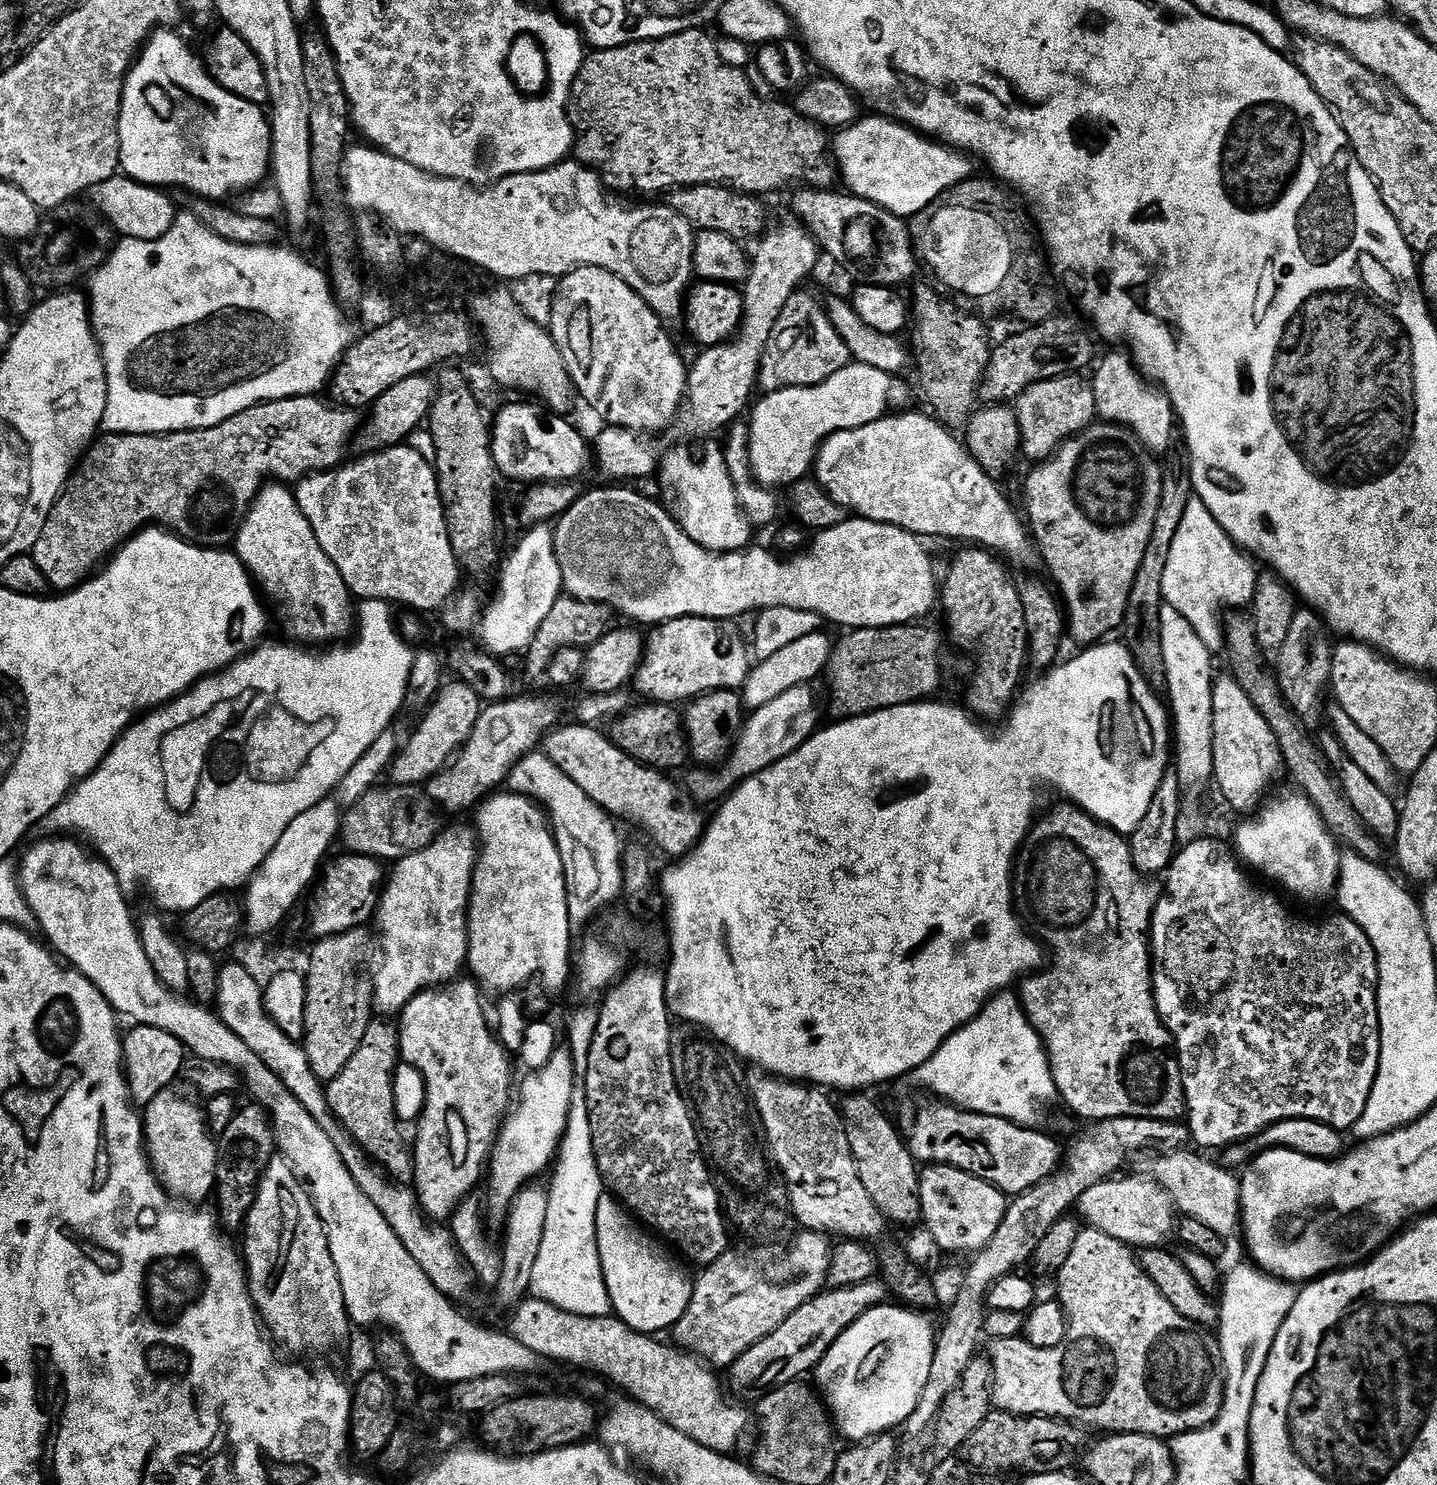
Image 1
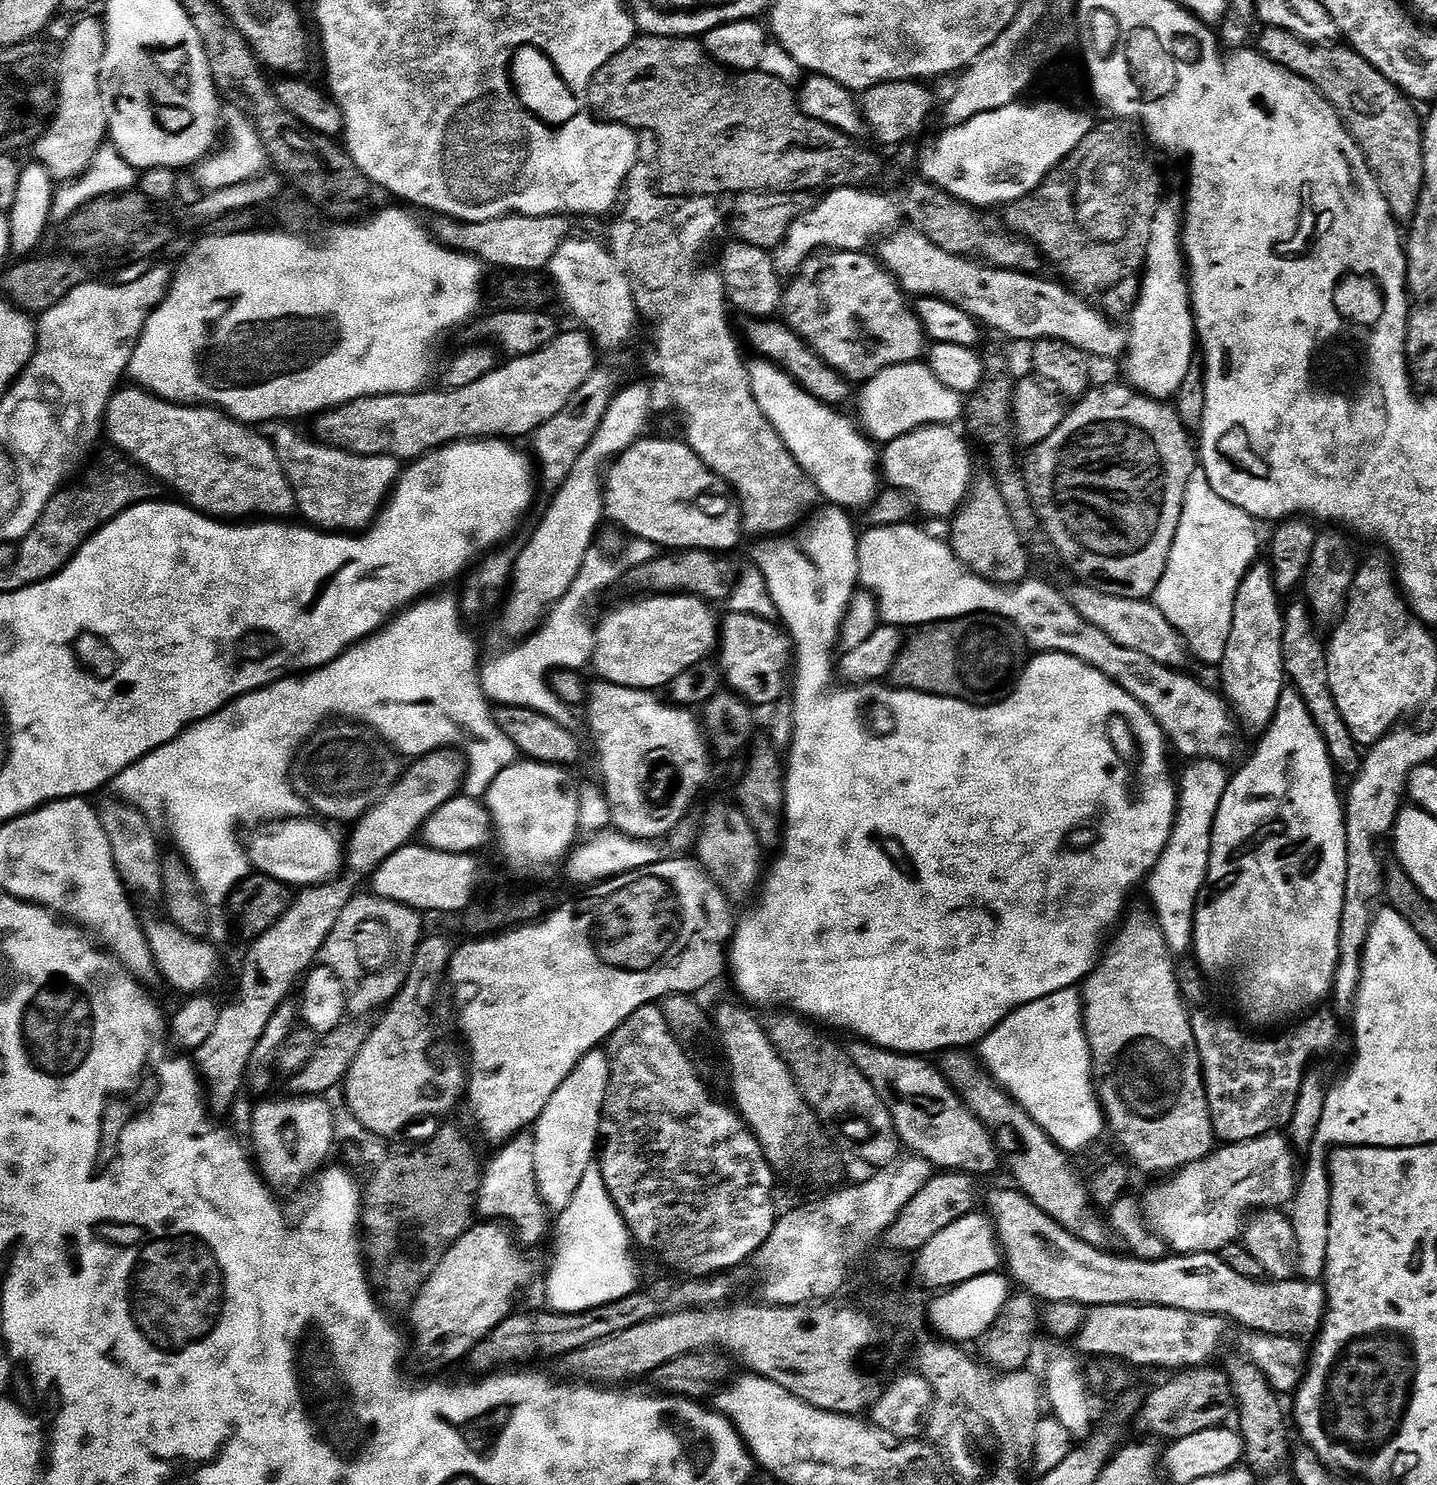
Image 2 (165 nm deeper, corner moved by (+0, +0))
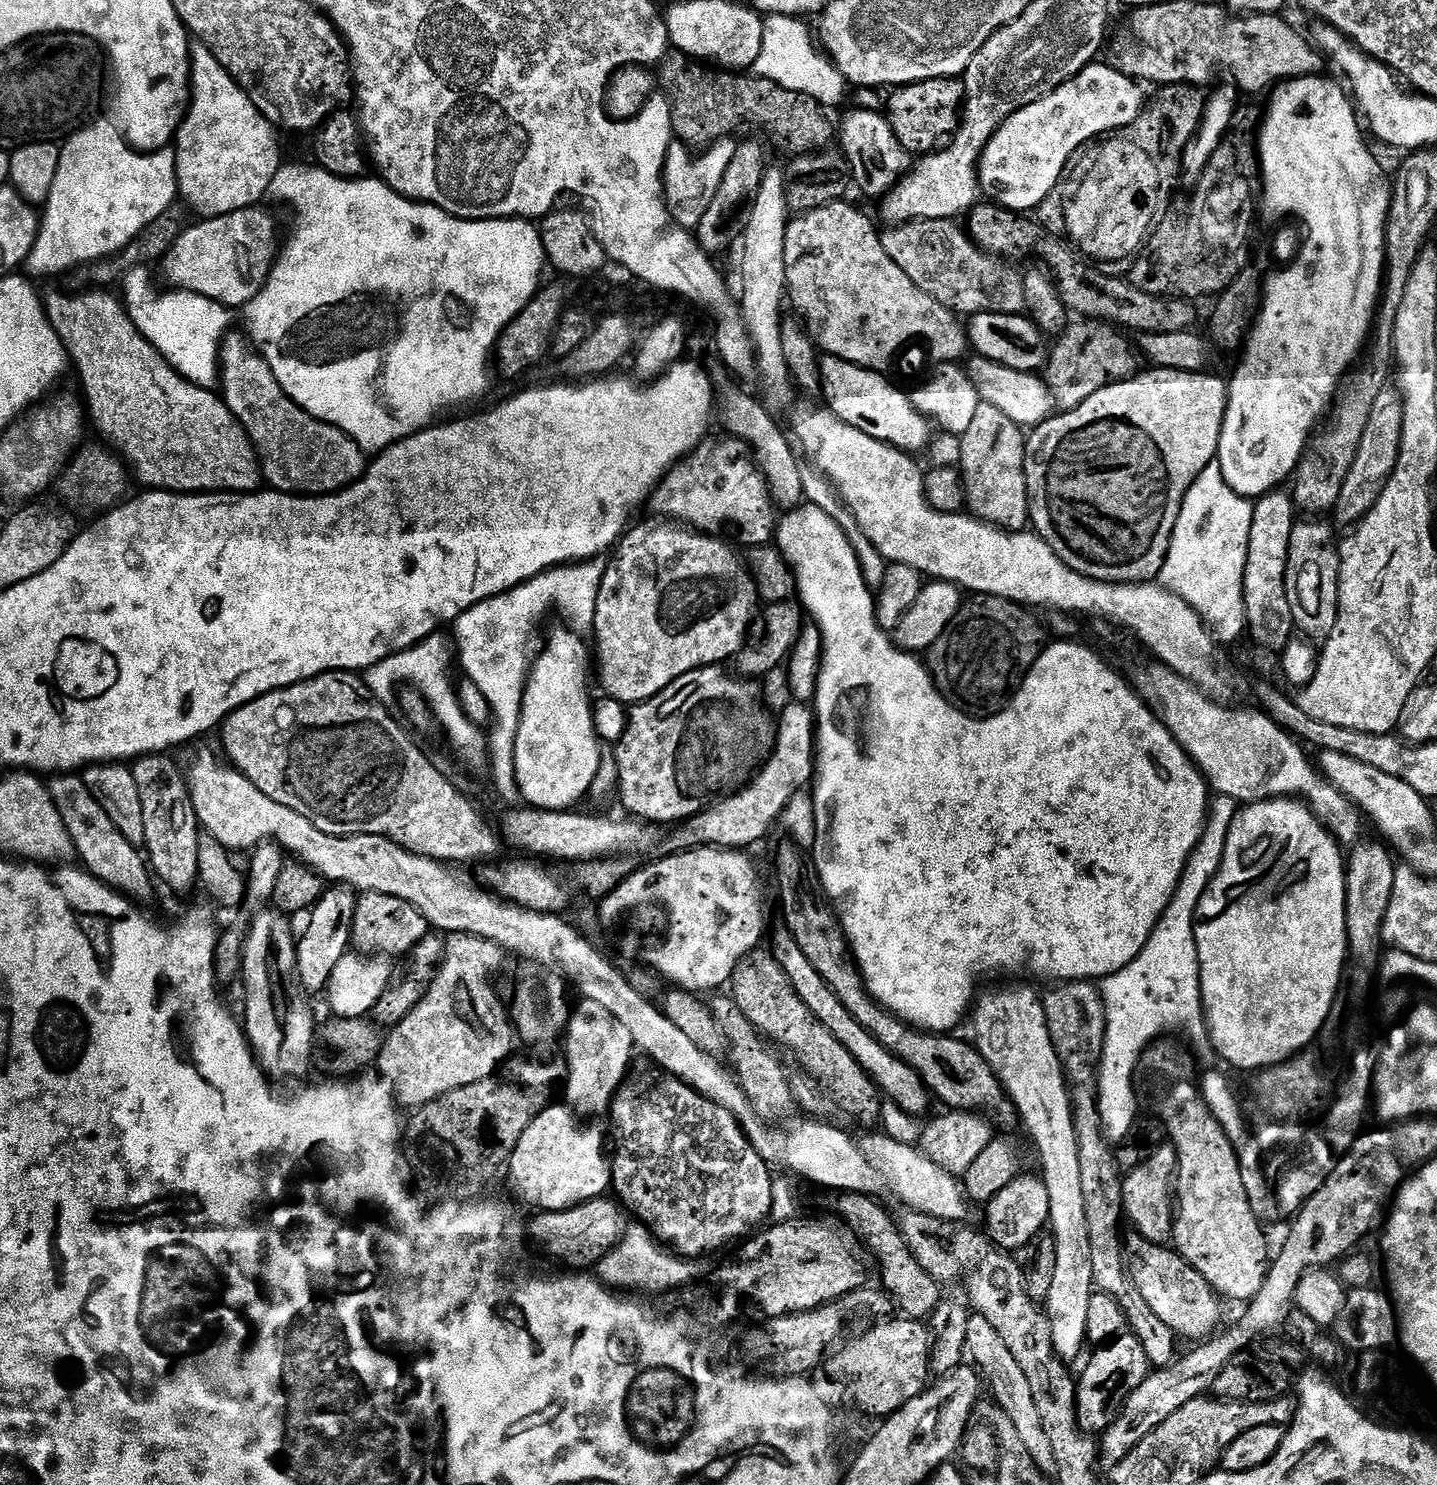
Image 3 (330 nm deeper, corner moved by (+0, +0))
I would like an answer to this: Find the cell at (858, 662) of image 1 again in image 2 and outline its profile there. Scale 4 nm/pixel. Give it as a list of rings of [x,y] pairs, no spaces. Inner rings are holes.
[[[977,614],[960,616],[957,620],[938,620],[913,632],[916,633],[905,639],[890,673],[891,683],[895,687],[907,688],[910,692],[925,692],[931,696],[945,696],[951,700],[965,700],[967,704],[987,706],[1003,700],[1012,691],[1026,660],[1026,645],[1019,632],[1001,616]]]

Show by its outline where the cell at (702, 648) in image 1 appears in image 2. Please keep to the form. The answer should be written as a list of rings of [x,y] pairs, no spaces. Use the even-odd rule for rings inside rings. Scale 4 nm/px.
[[[729,611],[718,628],[718,667],[722,680],[737,696],[753,706],[774,702],[785,695],[784,675],[789,675],[794,649],[783,627],[750,614]]]

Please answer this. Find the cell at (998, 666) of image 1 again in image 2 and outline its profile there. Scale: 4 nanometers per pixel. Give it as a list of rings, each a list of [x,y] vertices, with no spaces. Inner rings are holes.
[[[988,474],[977,475],[968,489],[963,504],[951,517],[952,533],[946,536],[952,552],[960,563],[968,567],[973,574],[992,584],[1011,586],[1029,579],[1028,563],[1030,557],[1014,530],[1013,520],[998,492],[998,486]]]

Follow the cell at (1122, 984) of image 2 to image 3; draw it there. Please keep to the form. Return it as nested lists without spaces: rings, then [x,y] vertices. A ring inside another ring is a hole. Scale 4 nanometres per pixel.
[[[1156,1042],[1144,1049],[1138,1065],[1139,1071],[1154,1087],[1148,1092],[1148,1108],[1151,1115],[1168,1132],[1167,1139],[1176,1152],[1176,1174],[1174,1177],[1174,1219],[1172,1222],[1171,1243],[1182,1259],[1190,1262],[1202,1278],[1221,1297],[1229,1296],[1232,1300],[1247,1302],[1253,1300],[1262,1290],[1262,1282],[1268,1273],[1270,1252],[1268,1256],[1268,1240],[1260,1229],[1261,1221],[1251,1209],[1246,1188],[1239,1170],[1239,1160],[1232,1152],[1232,1146],[1226,1134],[1213,1118],[1204,1104],[1200,1089],[1192,1082],[1192,1068],[1184,1061],[1184,1056],[1176,1048],[1165,1042]]]

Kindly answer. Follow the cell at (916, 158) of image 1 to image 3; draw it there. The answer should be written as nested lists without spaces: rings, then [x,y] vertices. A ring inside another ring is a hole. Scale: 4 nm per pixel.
[[[1093,62],[1082,69],[1072,80],[1058,86],[1053,92],[1047,92],[1041,100],[1018,110],[996,131],[980,155],[978,171],[983,195],[989,201],[1012,212],[1028,214],[1039,209],[1047,195],[1057,191],[1060,175],[1069,158],[1088,140],[1102,136],[1105,132],[1113,132],[1115,128],[1126,126],[1138,118],[1138,114],[1146,103],[1145,89],[1129,76],[1108,67],[1103,62]]]

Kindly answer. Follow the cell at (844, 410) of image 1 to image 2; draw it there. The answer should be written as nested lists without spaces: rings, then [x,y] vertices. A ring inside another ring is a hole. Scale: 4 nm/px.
[[[917,362],[915,364],[895,364],[889,368],[884,368],[877,374],[877,376],[872,376],[868,380],[863,381],[861,388],[864,389],[861,390],[860,397],[856,400],[857,406],[860,407],[860,420],[858,419],[858,424],[859,427],[866,433],[868,439],[880,446],[890,443],[890,441],[894,438],[898,438],[902,434],[910,434],[914,430],[925,428],[928,424],[942,424],[945,426],[955,425],[955,420],[958,419],[959,421],[962,416],[962,397],[960,393],[950,390],[946,386],[942,386],[942,382],[938,382],[938,378],[934,378],[934,374],[928,369],[927,363],[924,362]]]

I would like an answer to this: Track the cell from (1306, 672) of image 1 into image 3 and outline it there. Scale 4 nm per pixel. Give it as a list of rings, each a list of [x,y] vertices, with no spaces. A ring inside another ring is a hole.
[[[1386,386],[1374,401],[1374,410],[1370,410],[1370,418],[1366,422],[1366,430],[1362,434],[1362,442],[1358,442],[1358,450],[1354,458],[1354,466],[1350,466],[1350,474],[1346,474],[1346,482],[1342,482],[1342,494],[1338,494],[1338,502],[1334,509],[1335,523],[1355,525],[1372,509],[1374,502],[1384,489],[1388,473],[1392,471],[1394,457],[1398,451],[1398,437],[1402,419],[1402,405],[1395,387]]]

